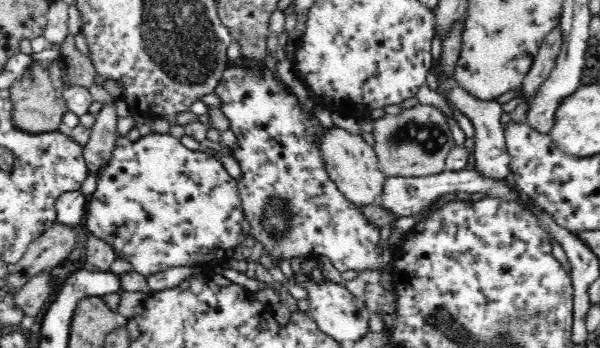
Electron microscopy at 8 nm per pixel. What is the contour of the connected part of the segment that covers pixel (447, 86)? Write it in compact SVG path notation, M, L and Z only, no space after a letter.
M438 61L438 81L440 83L441 89L444 90L449 101L451 101L464 115L468 116L475 128L475 147L474 147L474 159L475 159L475 169L480 170L482 174L490 176L496 179L505 179L509 177L510 171L510 154L508 153L507 143L505 142L505 135L503 134L502 123L500 122L500 113L502 113L502 104L494 99L478 99L477 97L471 96L466 93L461 87L458 87L457 82L454 79L449 79L445 75L439 75L439 61Z

